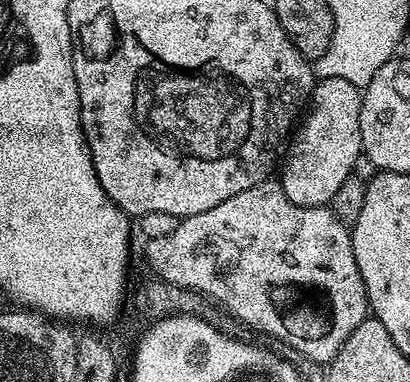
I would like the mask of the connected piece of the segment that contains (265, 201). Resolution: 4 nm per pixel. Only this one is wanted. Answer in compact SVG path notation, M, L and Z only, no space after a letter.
M275 179L263 180L258 186L250 186L250 190L242 190L242 194L234 194L234 198L226 198L226 202L210 210L202 210L202 214L183 217L177 224L180 225L169 236L156 236L148 244L148 260L152 263L153 270L157 272L155 275L163 281L180 287L193 288L206 296L209 301L217 300L230 315L237 316L246 327L257 328L258 331L265 332L266 335L273 336L284 344L289 344L294 351L301 352L299 355L303 359L313 360L325 366L331 364L342 342L346 342L346 338L354 334L355 328L363 320L369 319L368 295L366 286L362 282L362 274L358 270L358 262L354 258L349 229L333 214L331 207L311 208L290 202L290 198L286 198L284 188Z

